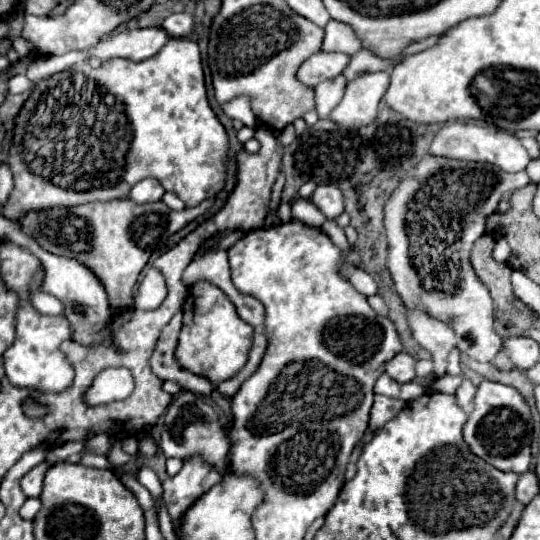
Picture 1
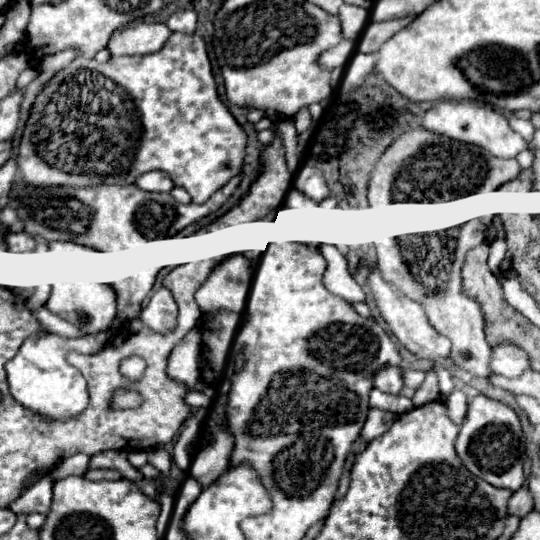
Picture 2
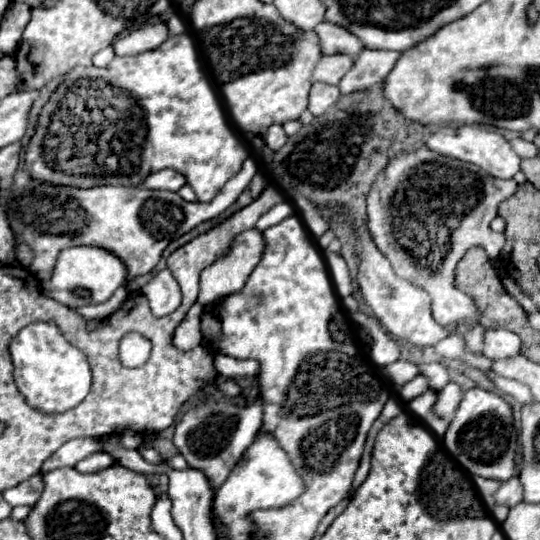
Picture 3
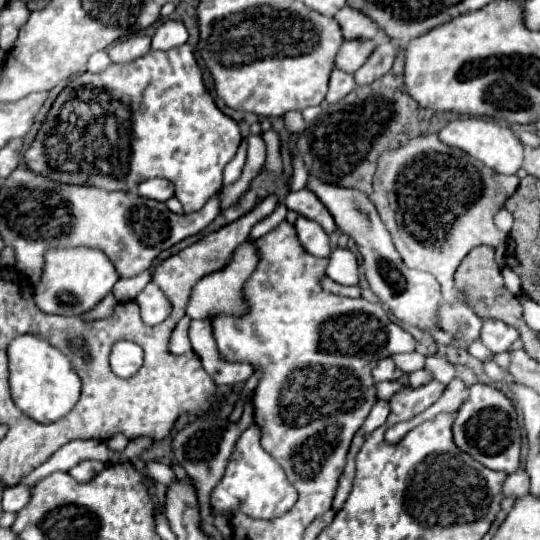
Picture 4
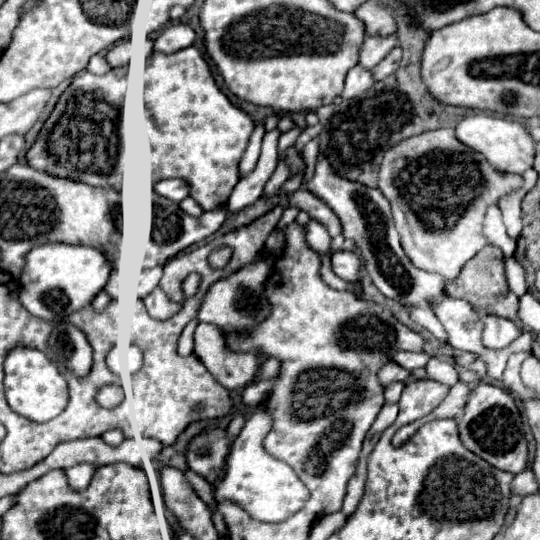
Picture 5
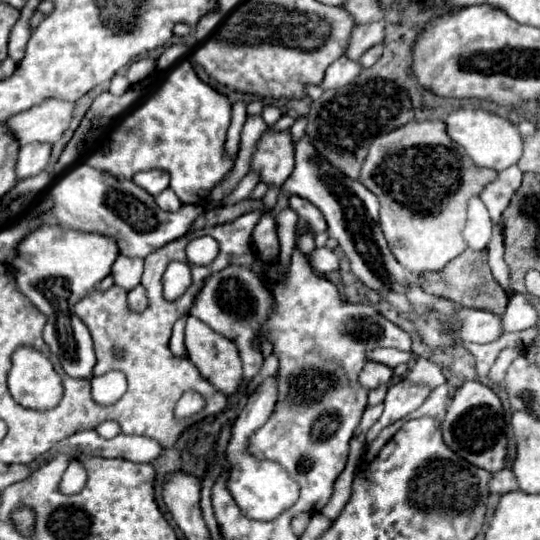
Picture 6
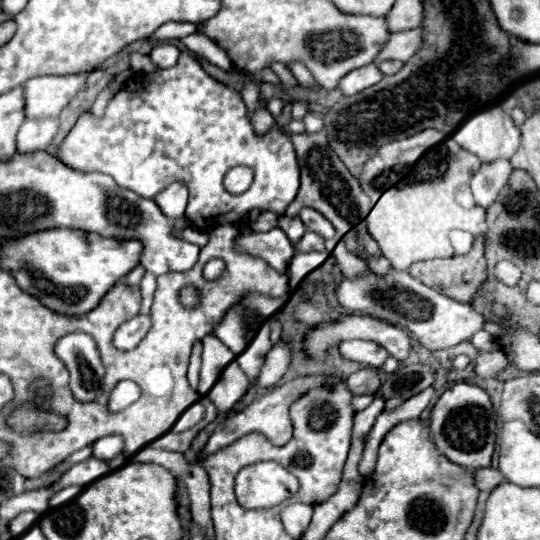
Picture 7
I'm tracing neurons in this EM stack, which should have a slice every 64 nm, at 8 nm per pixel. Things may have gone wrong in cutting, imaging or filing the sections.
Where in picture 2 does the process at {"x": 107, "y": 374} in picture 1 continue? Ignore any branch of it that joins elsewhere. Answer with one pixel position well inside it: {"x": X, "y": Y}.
{"x": 127, "y": 399}

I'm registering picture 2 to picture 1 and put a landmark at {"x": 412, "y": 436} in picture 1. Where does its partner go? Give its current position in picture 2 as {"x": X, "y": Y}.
{"x": 406, "y": 449}

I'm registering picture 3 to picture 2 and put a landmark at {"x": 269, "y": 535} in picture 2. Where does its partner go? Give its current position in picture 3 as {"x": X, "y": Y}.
{"x": 288, "y": 520}

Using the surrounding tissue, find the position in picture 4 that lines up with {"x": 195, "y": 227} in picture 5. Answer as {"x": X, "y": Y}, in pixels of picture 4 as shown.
{"x": 181, "y": 228}

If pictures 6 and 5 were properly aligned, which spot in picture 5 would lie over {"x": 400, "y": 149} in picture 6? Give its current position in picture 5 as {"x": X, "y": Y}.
{"x": 415, "y": 152}

